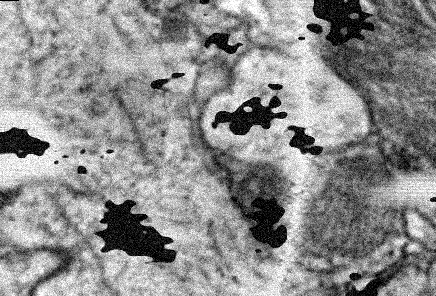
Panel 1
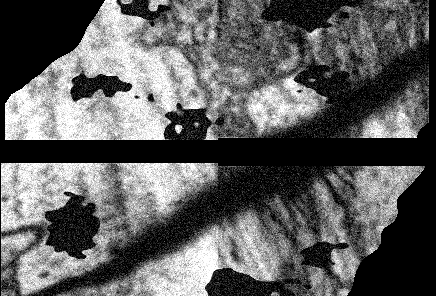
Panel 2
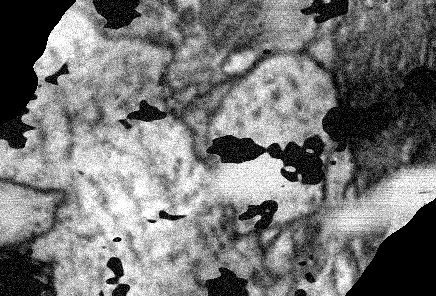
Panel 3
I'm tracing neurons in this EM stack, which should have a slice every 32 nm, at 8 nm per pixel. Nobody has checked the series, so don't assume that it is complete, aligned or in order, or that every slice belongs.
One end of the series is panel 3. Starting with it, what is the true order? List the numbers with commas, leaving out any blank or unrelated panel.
3, 1, 2

